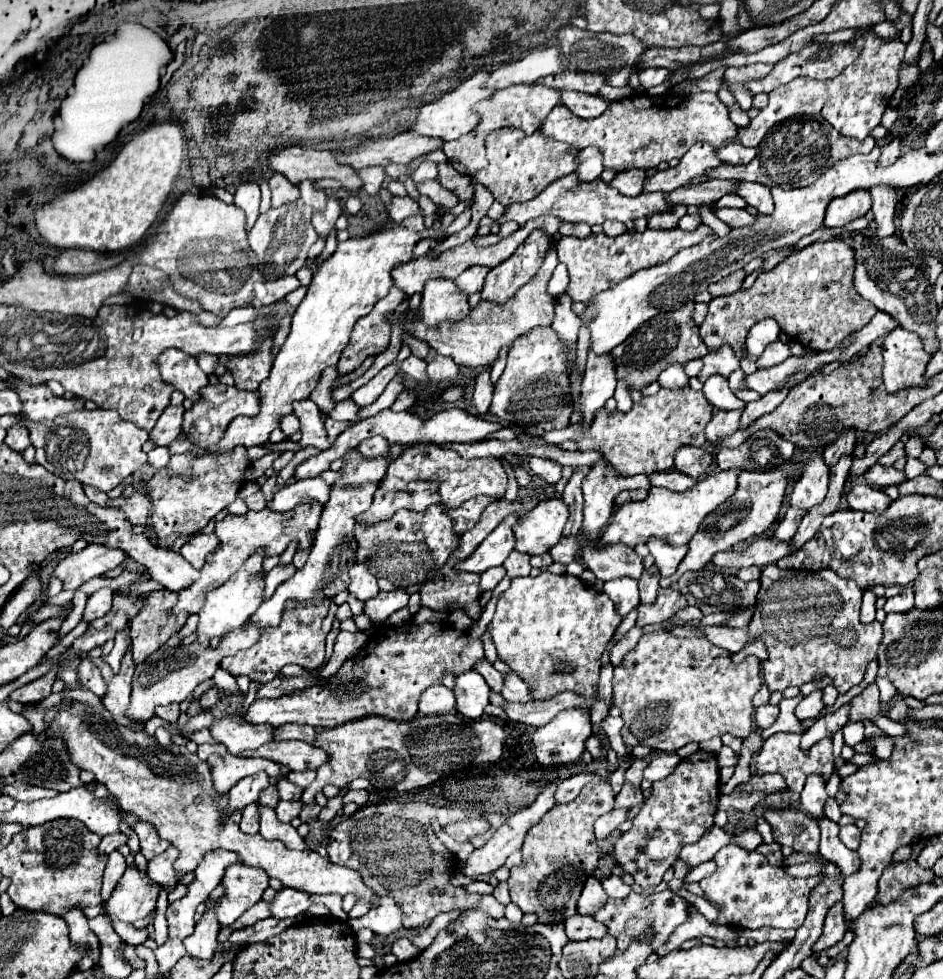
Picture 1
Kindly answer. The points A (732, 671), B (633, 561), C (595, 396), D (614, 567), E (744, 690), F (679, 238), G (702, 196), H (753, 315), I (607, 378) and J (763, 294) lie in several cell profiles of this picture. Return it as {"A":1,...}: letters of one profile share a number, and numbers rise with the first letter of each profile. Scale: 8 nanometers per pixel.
{"A":1,"B":2,"C":3,"D":2,"E":1,"F":4,"G":5,"H":6,"I":3,"J":6}

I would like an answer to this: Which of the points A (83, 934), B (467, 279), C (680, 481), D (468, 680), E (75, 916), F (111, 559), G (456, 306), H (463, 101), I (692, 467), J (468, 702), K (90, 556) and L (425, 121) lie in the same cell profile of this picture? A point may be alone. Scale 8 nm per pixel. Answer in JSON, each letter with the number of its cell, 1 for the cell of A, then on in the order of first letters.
{"A":1,"B":2,"C":3,"D":4,"E":1,"F":5,"G":6,"H":7,"I":8,"J":4,"K":5,"L":7}

